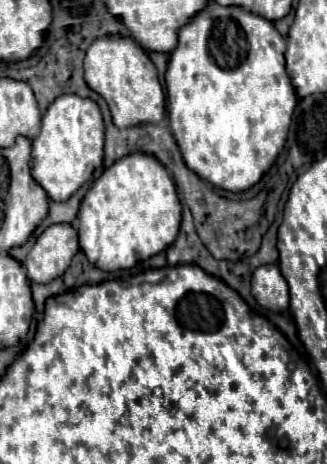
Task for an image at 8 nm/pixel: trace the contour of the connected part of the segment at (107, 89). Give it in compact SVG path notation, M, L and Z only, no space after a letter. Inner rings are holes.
M102 37L96 39L84 57L84 79L90 89L104 97L110 107L116 127L132 127L144 123L160 123L164 119L164 91L158 83L158 73L148 53L132 37Z

